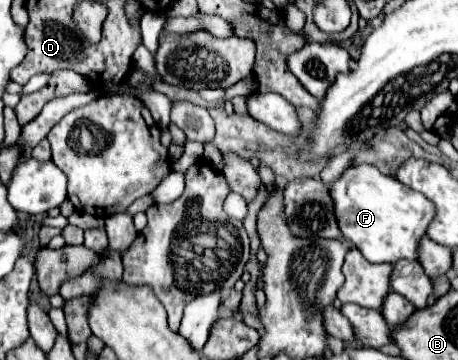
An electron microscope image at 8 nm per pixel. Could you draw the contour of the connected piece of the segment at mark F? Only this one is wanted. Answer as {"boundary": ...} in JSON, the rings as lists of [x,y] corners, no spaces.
{"boundary":[[[375,165],[347,167],[343,175],[331,185],[335,201],[335,215],[339,229],[367,261],[371,263],[397,263],[399,259],[417,259],[419,243],[427,235],[427,227],[435,215],[433,203],[395,177],[383,175]]]}

